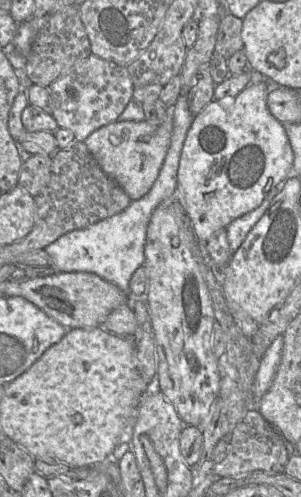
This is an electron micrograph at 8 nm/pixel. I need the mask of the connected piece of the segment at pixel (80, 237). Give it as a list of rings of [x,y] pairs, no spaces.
[[[181,89],[181,95],[172,107],[173,131],[170,146],[150,191],[139,200],[131,201],[124,211],[100,220],[87,228],[68,232],[46,246],[44,250],[51,258],[51,265],[57,272],[93,273],[129,294],[132,274],[144,263],[147,228],[152,213],[164,202],[176,199],[181,152],[193,117],[188,107],[187,95],[182,95]]]

